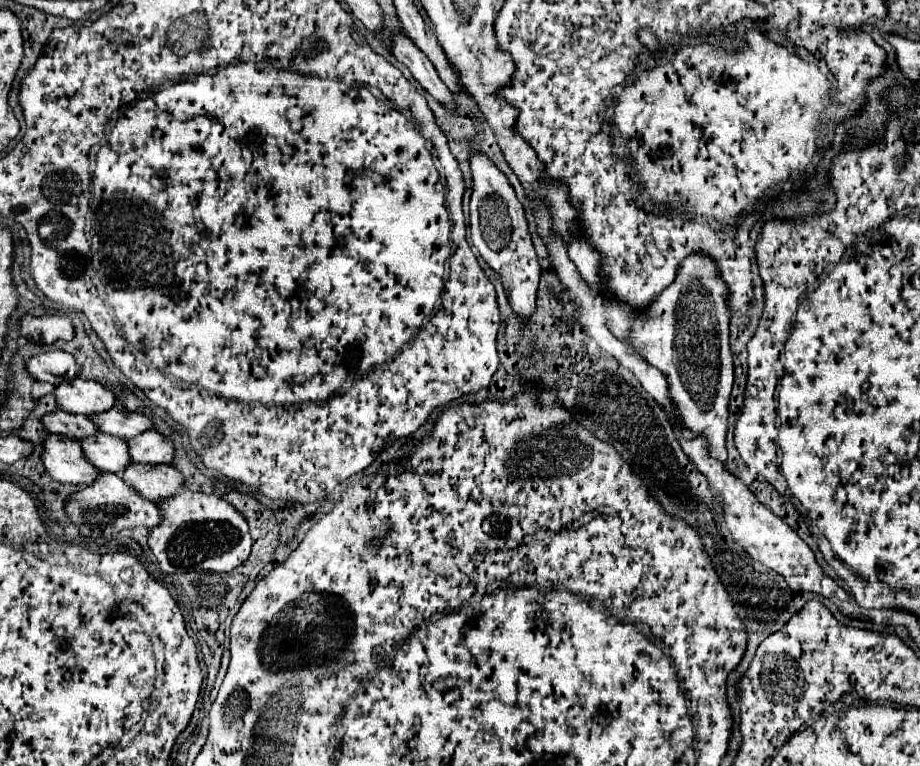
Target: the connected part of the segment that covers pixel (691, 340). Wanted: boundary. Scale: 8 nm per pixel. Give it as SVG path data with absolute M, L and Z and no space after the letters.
M689 255L683 259L677 279L669 285L645 311L641 317L633 317L629 307L615 303L611 299L605 301L605 319L609 329L619 339L631 341L639 355L647 359L653 367L663 371L669 381L669 395L677 407L675 421L681 425L683 435L691 439L693 435L705 435L709 439L709 453L725 461L725 433L727 433L727 419L729 419L729 397L733 387L733 357L729 351L729 311L725 307L727 287L719 279L719 271L713 261L703 259L701 255Z

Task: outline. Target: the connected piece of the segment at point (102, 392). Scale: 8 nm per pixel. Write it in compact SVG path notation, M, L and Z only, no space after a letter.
M81 377L59 383L59 387L55 387L55 397L59 409L79 415L101 413L117 403L109 389L105 389L97 381L87 381Z

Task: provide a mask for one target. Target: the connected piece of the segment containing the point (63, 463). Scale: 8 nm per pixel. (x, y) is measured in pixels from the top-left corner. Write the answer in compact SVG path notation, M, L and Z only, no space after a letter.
M49 433L43 439L41 463L45 471L59 483L71 485L89 485L95 481L99 469L95 469L85 457L75 439L67 439L65 435Z

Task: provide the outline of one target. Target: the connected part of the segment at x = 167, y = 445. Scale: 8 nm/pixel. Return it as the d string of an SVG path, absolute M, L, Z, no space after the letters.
M155 429L129 439L127 445L131 463L171 463L173 459L173 443L159 435Z

